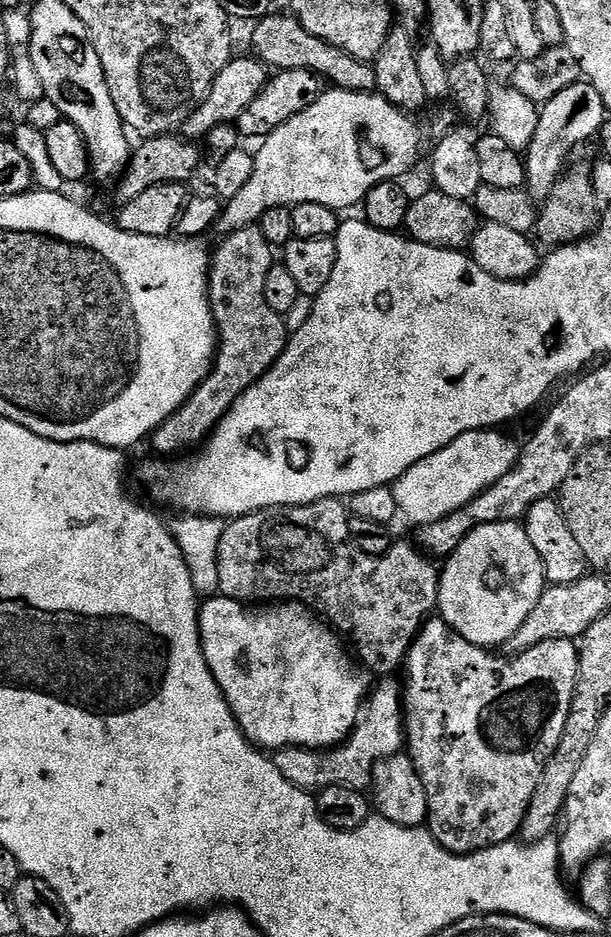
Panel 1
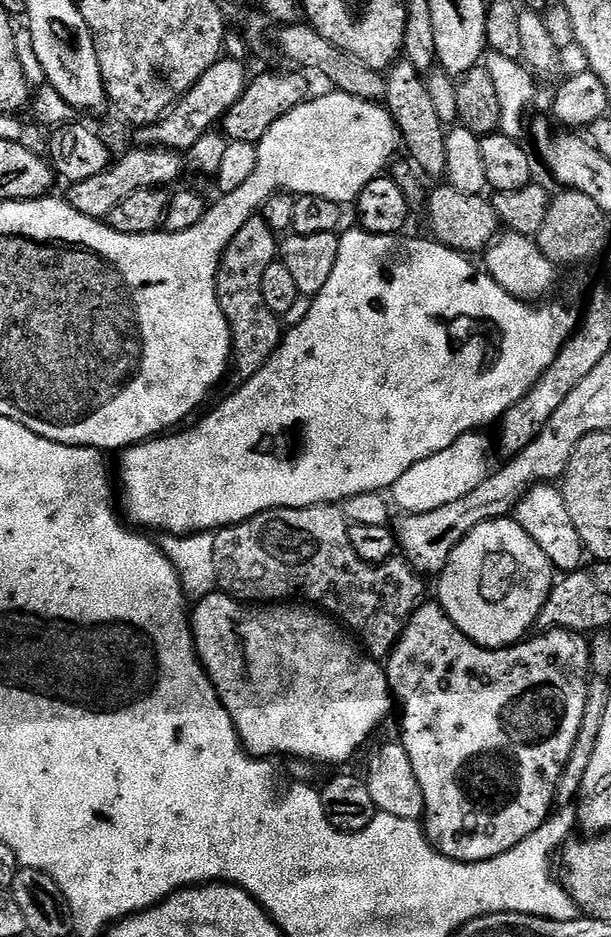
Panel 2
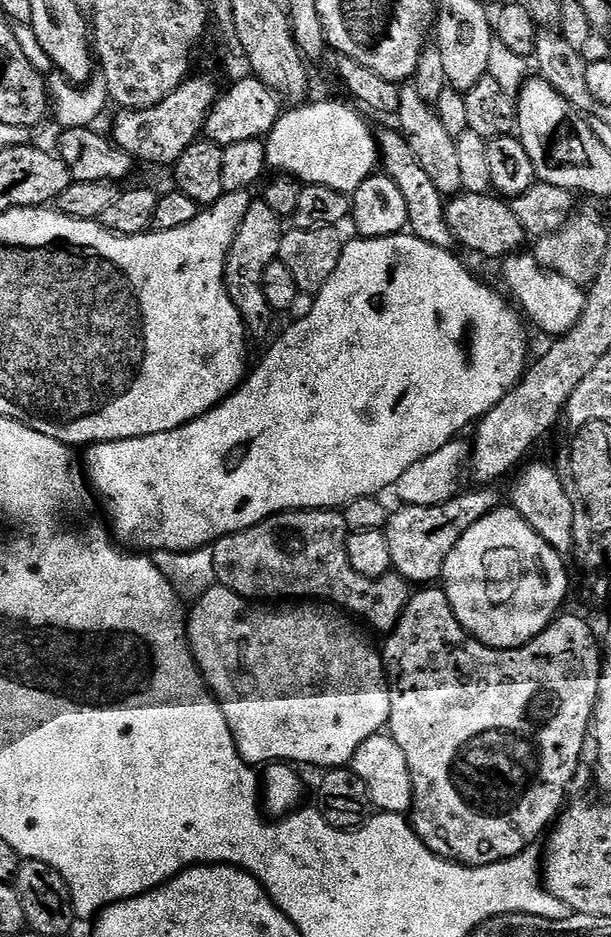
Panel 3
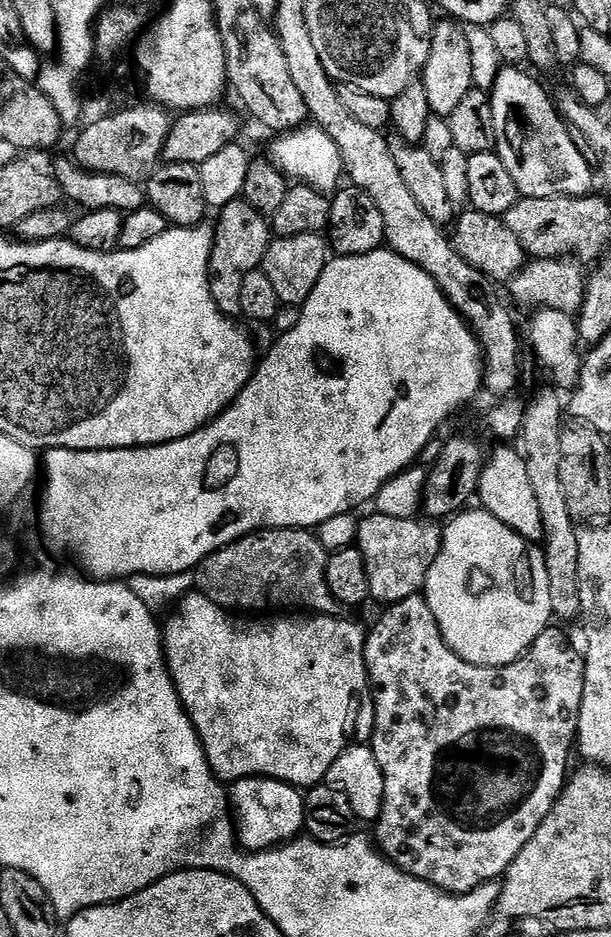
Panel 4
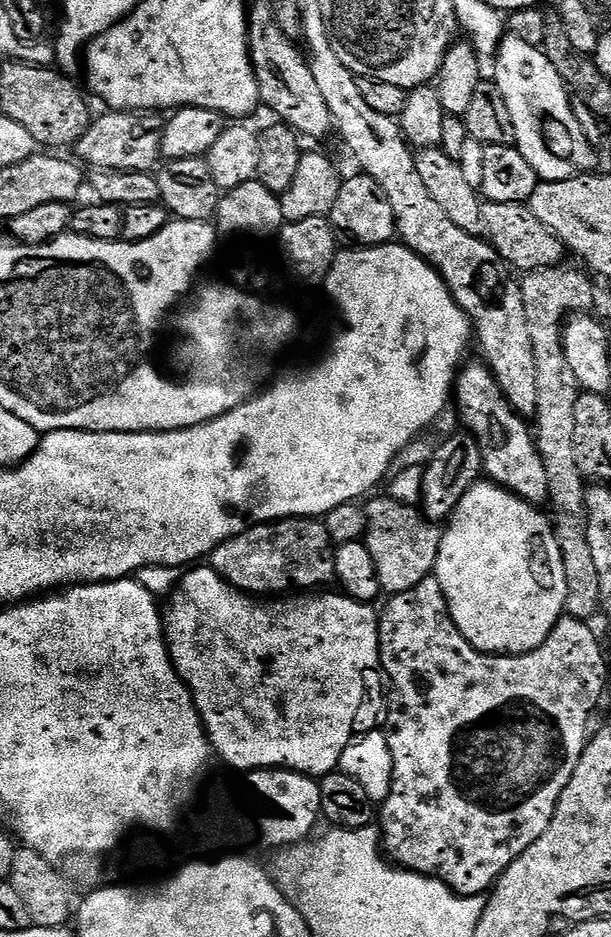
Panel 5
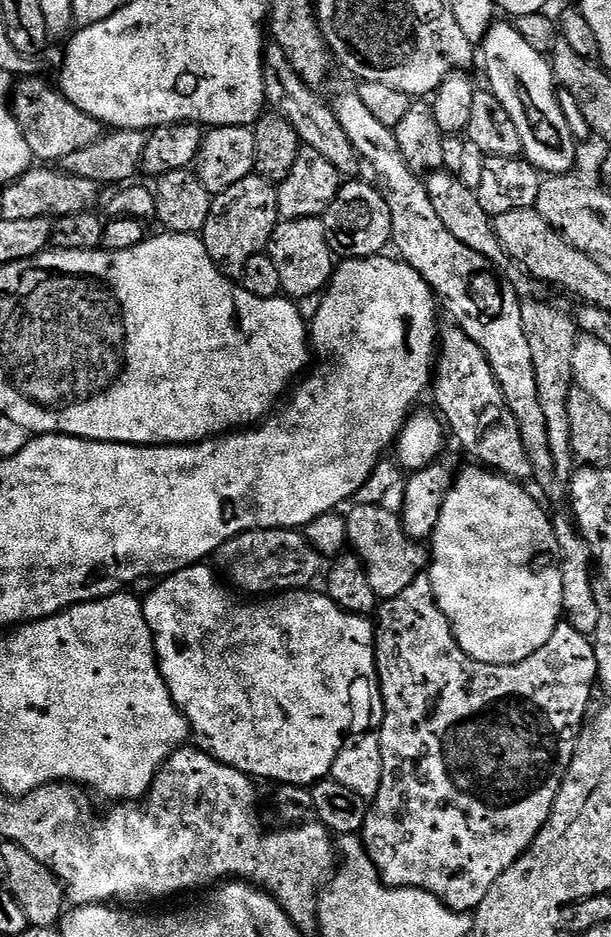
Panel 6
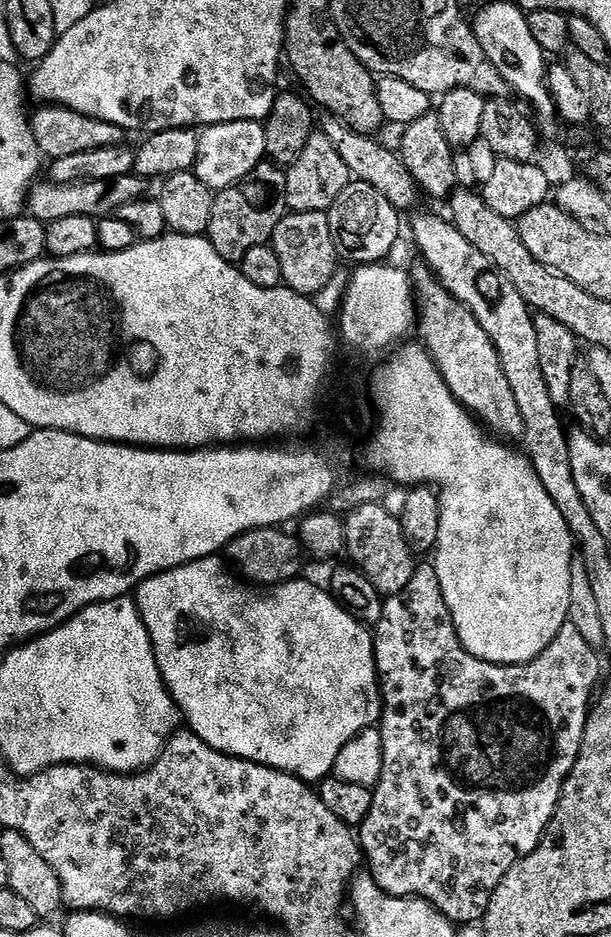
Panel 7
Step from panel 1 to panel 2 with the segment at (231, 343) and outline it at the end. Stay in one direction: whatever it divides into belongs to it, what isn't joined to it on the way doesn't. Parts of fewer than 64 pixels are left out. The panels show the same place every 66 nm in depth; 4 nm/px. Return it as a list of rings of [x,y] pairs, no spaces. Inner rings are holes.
[[[249,226],[236,235],[231,249],[220,259],[220,269],[216,275],[216,293],[218,302],[232,328],[232,362],[231,371],[236,372],[237,381],[249,380],[274,354],[282,339],[281,317],[266,306],[262,298],[262,274],[271,264],[277,263],[275,251],[264,252],[264,247],[274,239],[274,233],[265,226]]]

